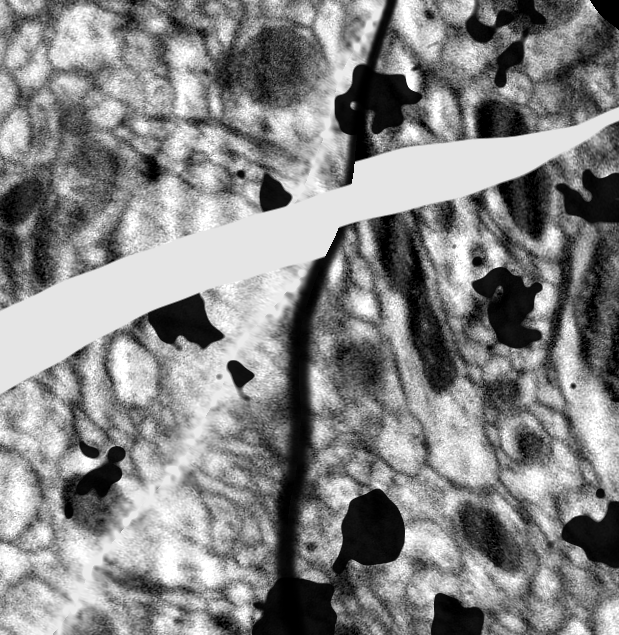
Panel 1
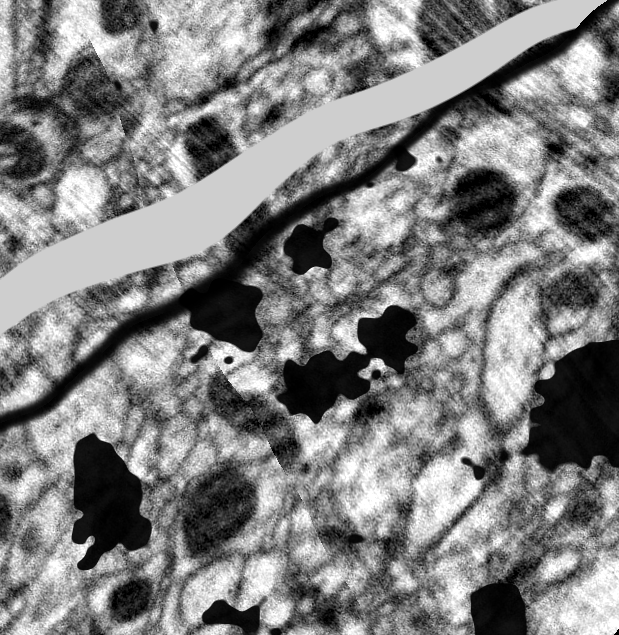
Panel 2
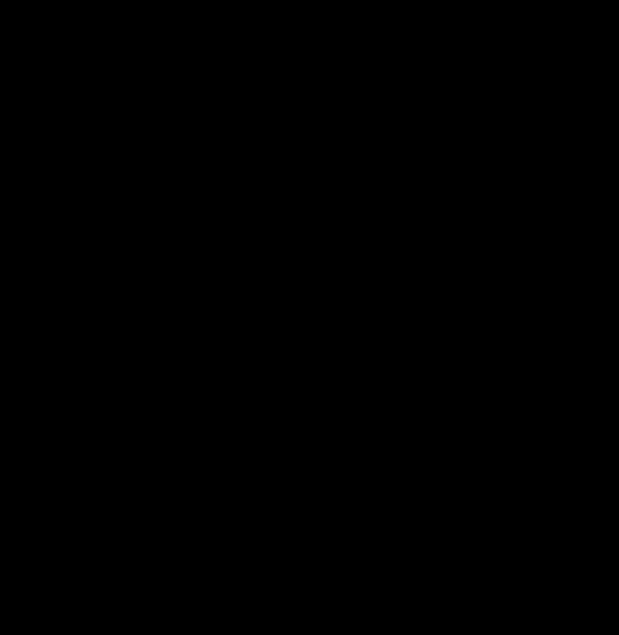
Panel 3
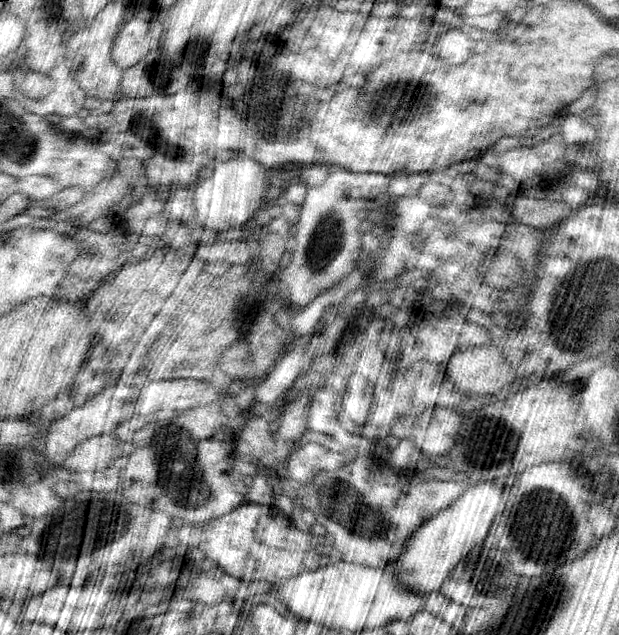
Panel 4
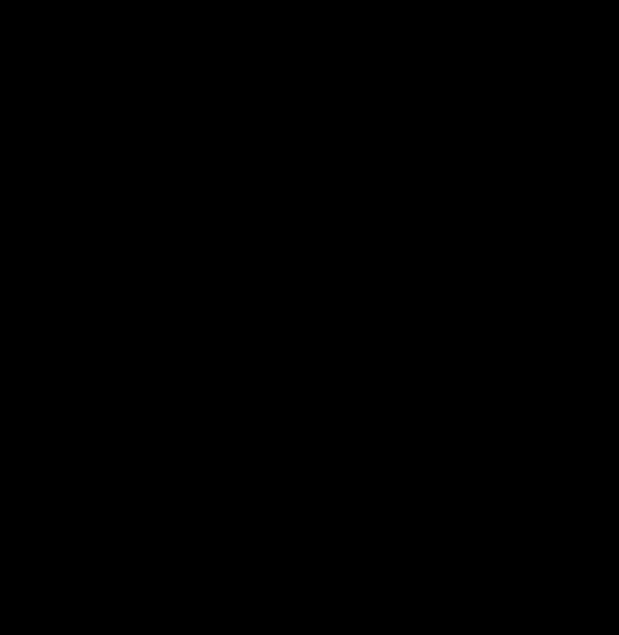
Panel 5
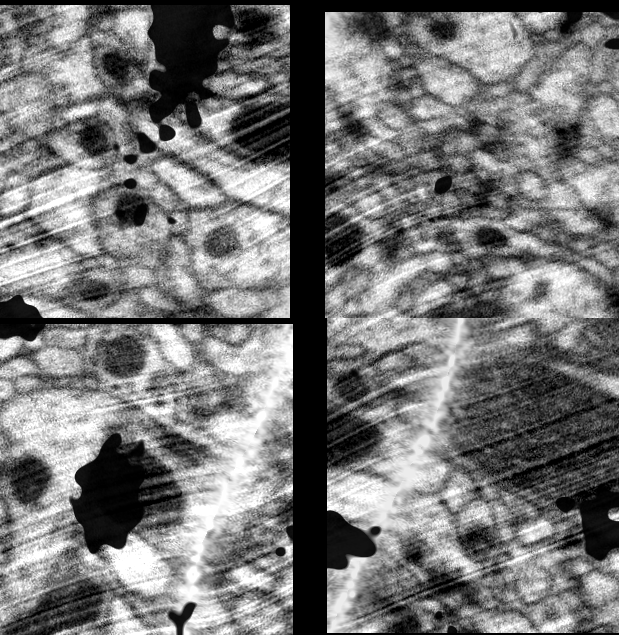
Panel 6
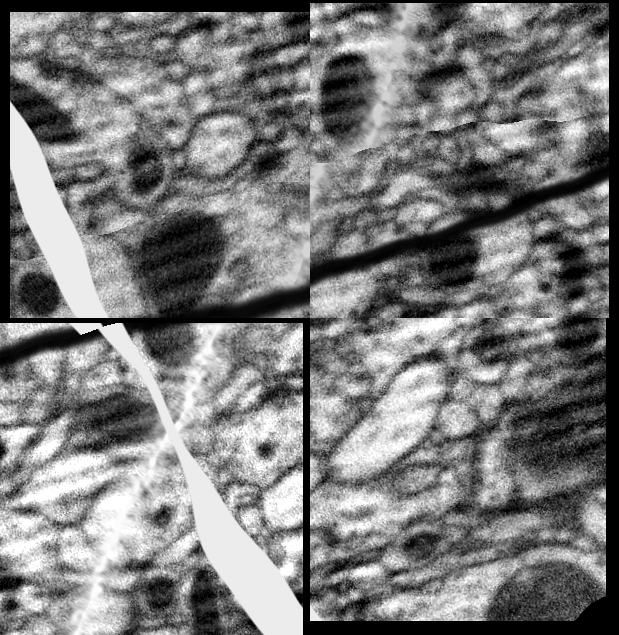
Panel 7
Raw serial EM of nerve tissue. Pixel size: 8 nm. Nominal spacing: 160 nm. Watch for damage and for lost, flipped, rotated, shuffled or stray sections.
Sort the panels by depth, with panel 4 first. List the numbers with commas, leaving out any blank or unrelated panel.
4, 2, 7, 6, 1

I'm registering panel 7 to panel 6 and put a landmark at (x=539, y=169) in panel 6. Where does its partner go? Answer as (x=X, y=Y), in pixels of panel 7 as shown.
(x=486, y=139)

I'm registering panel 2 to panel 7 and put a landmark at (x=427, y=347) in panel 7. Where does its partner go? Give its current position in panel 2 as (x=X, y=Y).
(x=503, y=315)

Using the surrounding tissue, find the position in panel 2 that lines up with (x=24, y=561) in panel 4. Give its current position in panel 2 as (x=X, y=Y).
(x=185, y=604)

